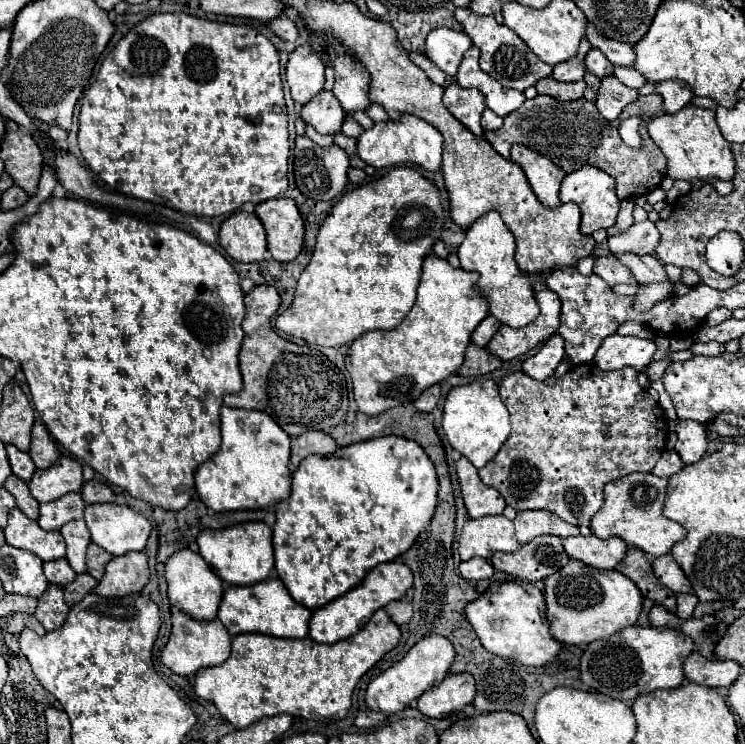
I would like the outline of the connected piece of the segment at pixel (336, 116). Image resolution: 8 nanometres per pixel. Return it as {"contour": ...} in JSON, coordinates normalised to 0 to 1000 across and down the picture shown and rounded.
{"contour":[[[427,124],[413,140],[405,142],[405,161],[419,167],[430,180],[451,180],[459,172],[464,151],[446,124]]]}

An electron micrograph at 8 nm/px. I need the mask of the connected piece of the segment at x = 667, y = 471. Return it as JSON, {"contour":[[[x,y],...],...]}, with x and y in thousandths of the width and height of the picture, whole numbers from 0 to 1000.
{"contour":[[[891,605],[889,616],[883,618],[883,624],[878,626],[875,634],[878,634],[881,640],[902,640],[902,637],[907,637],[915,626],[918,626],[918,621],[913,618],[913,613],[910,613],[907,605]]]}

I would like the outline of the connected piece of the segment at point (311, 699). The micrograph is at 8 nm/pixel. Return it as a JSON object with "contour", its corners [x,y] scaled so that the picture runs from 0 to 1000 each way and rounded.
{"contour":[[[505,820],[502,831],[481,852],[475,852],[475,858],[451,866],[427,866],[416,858],[376,860],[354,852],[325,852],[311,858],[311,879],[301,892],[277,898],[263,906],[260,930],[268,938],[285,944],[293,952],[293,957],[317,978],[330,978],[338,970],[368,960],[389,960],[413,968],[460,966],[472,949],[472,930],[481,914],[534,863],[537,844],[523,833],[518,820]]]}

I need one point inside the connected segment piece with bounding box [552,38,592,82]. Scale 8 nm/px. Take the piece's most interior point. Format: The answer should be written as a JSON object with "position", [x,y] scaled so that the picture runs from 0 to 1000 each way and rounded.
{"position":[768,95]}

